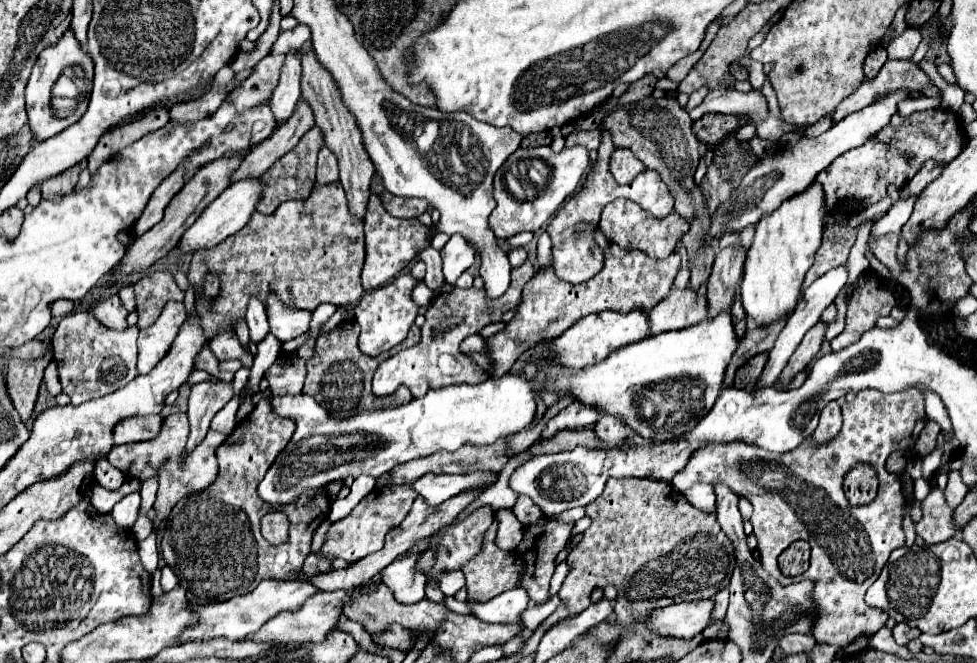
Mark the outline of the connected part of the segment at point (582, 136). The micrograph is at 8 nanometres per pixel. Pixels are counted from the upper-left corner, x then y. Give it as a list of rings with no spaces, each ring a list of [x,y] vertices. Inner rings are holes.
[[[599,129],[595,131],[573,131],[571,135],[565,137],[565,147],[575,147],[575,145],[583,145],[585,149],[597,149],[601,141],[601,133]]]

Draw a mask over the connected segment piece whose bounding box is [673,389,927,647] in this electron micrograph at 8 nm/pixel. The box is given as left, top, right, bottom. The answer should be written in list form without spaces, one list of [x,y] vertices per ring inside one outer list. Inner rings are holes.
[[[865,389],[859,391],[853,399],[853,403],[845,403],[841,408],[843,424],[841,435],[829,447],[813,447],[811,439],[805,439],[797,451],[789,451],[783,455],[773,455],[769,451],[761,451],[757,447],[749,447],[745,443],[723,443],[717,447],[707,447],[707,451],[697,451],[693,459],[689,459],[685,471],[673,479],[673,487],[683,493],[695,483],[717,483],[717,479],[725,481],[739,497],[745,497],[755,507],[755,521],[753,533],[757,537],[757,551],[761,555],[761,563],[765,571],[775,577],[781,585],[799,583],[803,579],[813,579],[813,599],[819,607],[819,619],[813,627],[813,637],[817,643],[829,643],[837,647],[849,645],[857,637],[869,637],[877,629],[885,625],[889,615],[883,609],[871,607],[865,603],[865,593],[871,587],[871,583],[879,577],[881,569],[885,567],[889,555],[893,549],[905,545],[905,533],[901,529],[903,513],[905,513],[905,497],[901,493],[901,483],[897,483],[897,477],[887,473],[885,461],[893,451],[905,451],[913,449],[917,435],[921,433],[921,427],[925,427],[925,399],[921,391],[901,391],[897,395],[885,395],[881,391]],[[859,463],[869,463],[879,477],[879,491],[877,497],[869,505],[851,507],[845,493],[843,493],[843,479],[847,471]],[[795,539],[809,541],[811,545],[811,565],[805,573],[797,577],[785,577],[779,569],[779,555],[781,551],[793,543]]]

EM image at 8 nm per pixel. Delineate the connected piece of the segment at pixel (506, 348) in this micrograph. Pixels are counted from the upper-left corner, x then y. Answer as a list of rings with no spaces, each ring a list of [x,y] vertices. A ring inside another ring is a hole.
[[[609,245],[605,253],[603,269],[589,281],[573,285],[557,279],[553,275],[553,267],[539,269],[535,279],[531,279],[523,289],[523,303],[517,307],[515,317],[505,325],[503,331],[485,339],[485,349],[491,359],[489,377],[501,377],[511,371],[513,363],[531,347],[541,341],[555,339],[563,331],[567,331],[573,323],[591,313],[601,311],[617,311],[629,313],[635,309],[653,309],[661,299],[667,297],[673,279],[679,271],[681,257],[679,253],[669,255],[667,259],[653,259],[639,251],[625,251],[617,245]]]

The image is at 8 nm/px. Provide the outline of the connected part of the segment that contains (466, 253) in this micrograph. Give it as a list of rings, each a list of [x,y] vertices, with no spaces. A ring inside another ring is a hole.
[[[451,235],[447,245],[441,251],[443,257],[443,275],[447,283],[455,283],[457,277],[467,271],[473,265],[473,259],[477,255],[477,249],[469,243],[465,243],[463,235]]]

